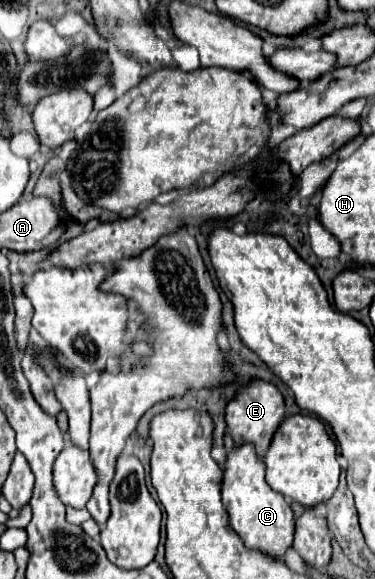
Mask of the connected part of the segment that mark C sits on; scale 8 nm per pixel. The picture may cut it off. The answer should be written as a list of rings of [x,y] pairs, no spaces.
[[[245,442],[231,446],[231,450],[227,452],[227,458],[223,462],[221,496],[229,512],[229,522],[233,530],[243,538],[247,548],[259,548],[271,556],[283,558],[293,540],[293,512],[283,502],[283,496],[265,482],[265,466],[257,456],[253,444]]]

